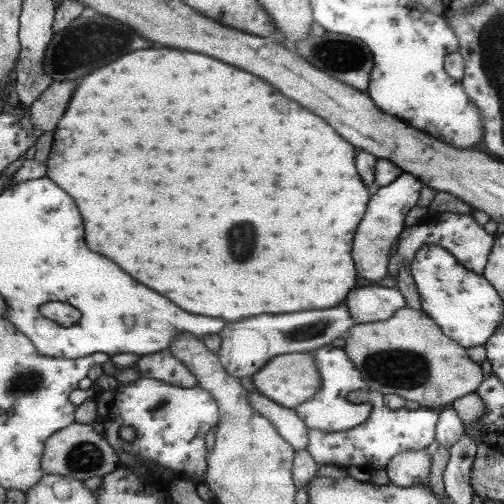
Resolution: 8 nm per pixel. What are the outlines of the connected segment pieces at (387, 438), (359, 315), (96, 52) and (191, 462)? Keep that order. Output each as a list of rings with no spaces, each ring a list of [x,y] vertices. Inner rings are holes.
[[[356,390],[350,394],[352,403],[371,403],[371,416],[362,425],[344,432],[325,432],[324,430],[309,430],[307,451],[321,465],[336,465],[337,467],[360,466],[364,469],[385,468],[391,458],[404,451],[426,449],[435,442],[439,414],[434,409],[406,407],[392,410],[380,391]]]
[[[379,283],[352,290],[346,306],[355,324],[365,324],[389,320],[406,302],[395,285]]]
[[[85,8],[80,16],[74,18],[68,27],[54,35],[50,40],[46,54],[42,58],[44,73],[56,80],[78,80],[82,76],[88,76],[96,70],[96,56],[98,56],[98,68],[112,62],[112,44],[114,44],[114,60],[128,54],[128,34],[130,34],[130,52],[140,48],[152,48],[152,42],[146,42],[122,22],[116,22],[108,16],[98,14],[92,8]]]
[[[102,375],[96,382],[98,382],[94,400],[98,412],[96,424],[102,424],[102,430],[105,430],[104,438],[114,451],[128,452],[134,458],[168,468],[168,470],[175,472],[174,478],[188,478],[192,481],[194,478],[198,478],[200,483],[205,480],[207,448],[204,444],[204,438],[210,428],[215,426],[218,429],[220,424],[219,403],[216,402],[210,391],[202,386],[194,386],[194,388],[172,386],[170,383],[152,378],[138,378],[134,382],[122,383],[116,377]],[[124,426],[130,426],[134,429],[136,439],[132,442],[127,442],[120,436],[119,431]]]

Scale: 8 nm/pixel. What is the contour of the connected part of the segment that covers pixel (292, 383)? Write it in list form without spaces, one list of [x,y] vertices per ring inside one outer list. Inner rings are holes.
[[[310,353],[280,354],[272,358],[256,375],[252,376],[254,386],[260,394],[286,408],[298,408],[320,390],[321,372],[317,360]]]

